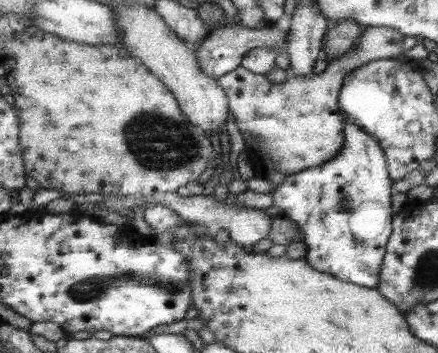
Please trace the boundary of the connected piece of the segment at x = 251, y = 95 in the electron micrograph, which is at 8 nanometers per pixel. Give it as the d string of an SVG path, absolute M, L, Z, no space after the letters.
M368 27L361 35L359 44L335 61L328 62L328 66L322 73L312 73L305 77L291 76L285 83L272 82L265 74L256 74L244 67L219 77L219 83L223 89L226 89L228 95L229 113L238 123L245 144L253 147L255 151L261 150L264 153L263 158L269 158L275 164L275 171L279 173L293 174L304 169L319 167L337 157L345 143L344 121L339 104L344 77L367 62L384 61L403 54L405 51L403 38L401 32L390 27Z

